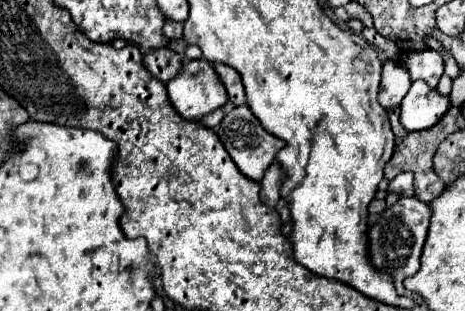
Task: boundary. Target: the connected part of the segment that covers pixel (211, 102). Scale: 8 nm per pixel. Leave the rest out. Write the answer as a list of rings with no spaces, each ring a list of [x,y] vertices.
[[[205,59],[187,61],[181,73],[167,83],[167,91],[175,111],[189,121],[199,121],[229,101],[219,75]]]

